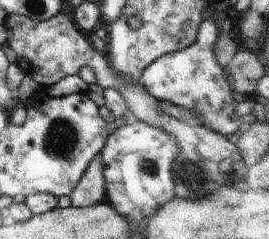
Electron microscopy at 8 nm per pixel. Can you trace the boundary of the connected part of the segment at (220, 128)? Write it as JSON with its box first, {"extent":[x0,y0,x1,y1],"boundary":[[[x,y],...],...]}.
{"extent":[141,16,239,136],"boundary":[[[210,16],[202,20],[198,28],[197,42],[177,52],[167,53],[154,60],[145,68],[141,80],[142,87],[156,100],[167,101],[180,106],[200,120],[199,125],[206,126],[220,135],[231,136],[237,130],[239,116],[235,114],[235,98],[229,90],[225,72],[213,56],[213,44],[219,36],[219,30]]]}

